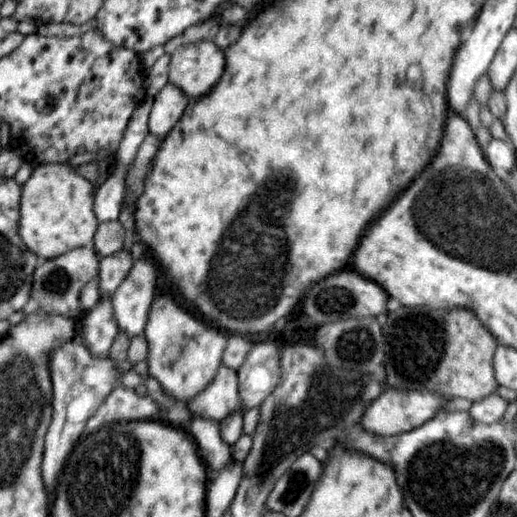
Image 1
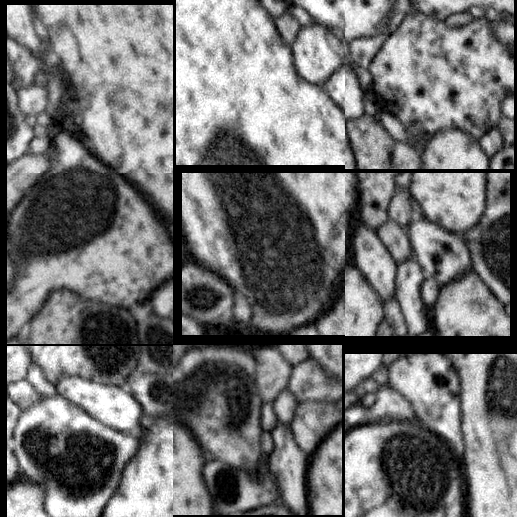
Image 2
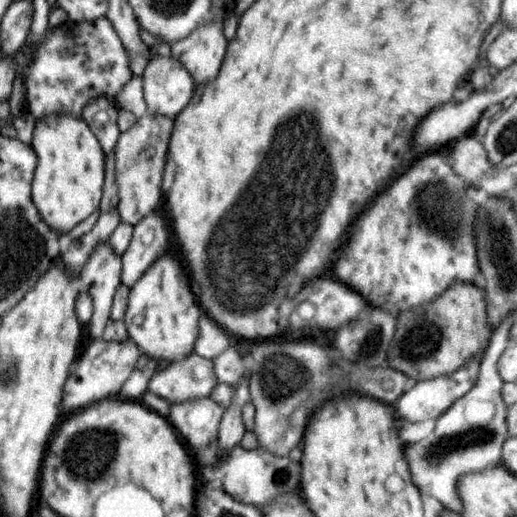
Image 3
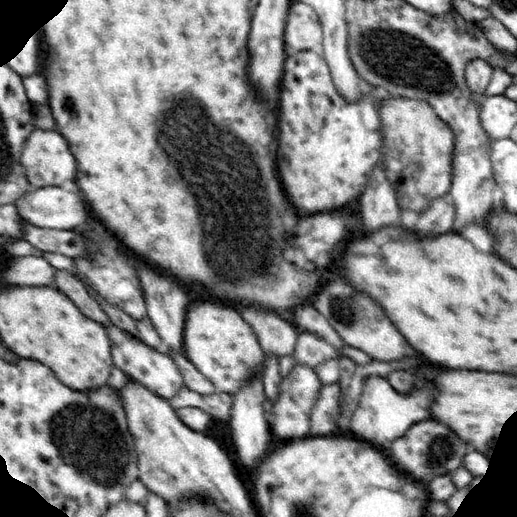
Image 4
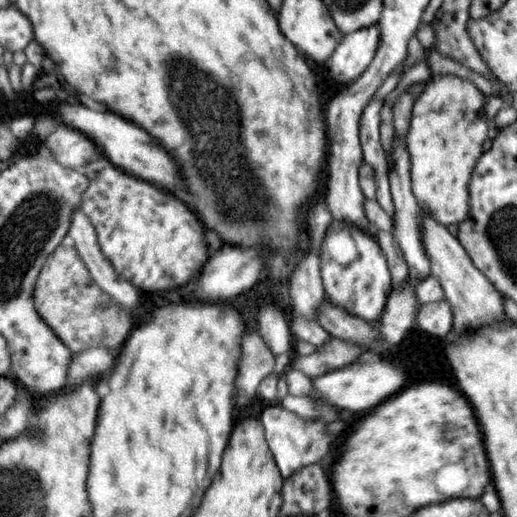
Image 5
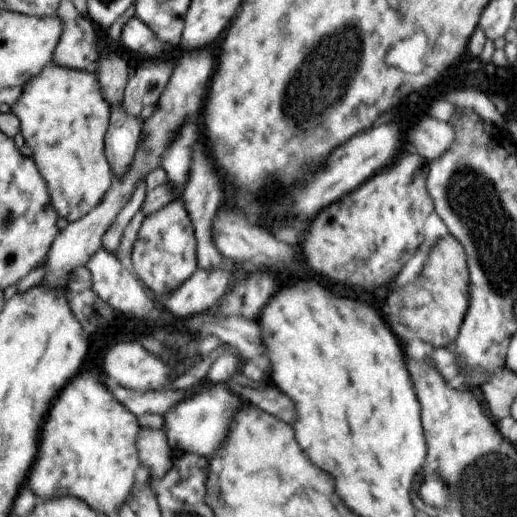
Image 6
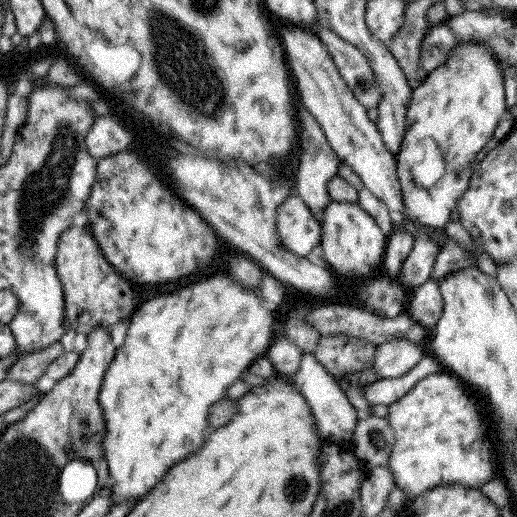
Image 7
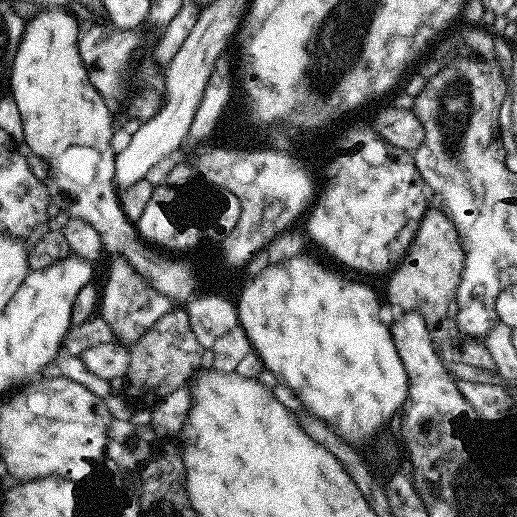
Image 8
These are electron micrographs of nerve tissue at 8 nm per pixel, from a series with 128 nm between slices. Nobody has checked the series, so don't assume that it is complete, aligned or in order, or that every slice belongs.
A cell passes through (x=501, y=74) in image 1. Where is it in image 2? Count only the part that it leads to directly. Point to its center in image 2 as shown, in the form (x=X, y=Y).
(x=25, y=65)

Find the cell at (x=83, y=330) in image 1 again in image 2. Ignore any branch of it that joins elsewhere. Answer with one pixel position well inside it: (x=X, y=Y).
(x=406, y=274)

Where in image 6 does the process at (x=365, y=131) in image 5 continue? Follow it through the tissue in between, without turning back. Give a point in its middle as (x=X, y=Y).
(x=113, y=239)

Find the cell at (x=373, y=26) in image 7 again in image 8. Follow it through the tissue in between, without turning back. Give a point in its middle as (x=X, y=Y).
(x=129, y=7)

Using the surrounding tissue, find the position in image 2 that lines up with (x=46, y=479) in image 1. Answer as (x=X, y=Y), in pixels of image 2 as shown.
(x=462, y=481)

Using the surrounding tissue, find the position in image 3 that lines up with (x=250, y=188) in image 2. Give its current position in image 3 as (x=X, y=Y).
(x=273, y=204)

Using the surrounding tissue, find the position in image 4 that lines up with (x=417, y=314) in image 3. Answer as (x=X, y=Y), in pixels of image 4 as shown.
(x=396, y=166)

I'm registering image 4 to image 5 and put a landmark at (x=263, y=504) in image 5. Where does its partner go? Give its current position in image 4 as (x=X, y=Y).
(x=441, y=418)

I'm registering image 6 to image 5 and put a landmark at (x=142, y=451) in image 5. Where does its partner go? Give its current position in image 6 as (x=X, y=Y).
(x=380, y=450)

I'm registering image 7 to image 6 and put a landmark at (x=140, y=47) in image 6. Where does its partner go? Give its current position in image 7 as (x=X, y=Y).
(x=374, y=45)

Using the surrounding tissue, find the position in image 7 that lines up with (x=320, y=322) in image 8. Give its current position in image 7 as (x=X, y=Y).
(x=191, y=325)

